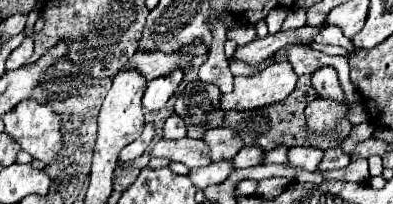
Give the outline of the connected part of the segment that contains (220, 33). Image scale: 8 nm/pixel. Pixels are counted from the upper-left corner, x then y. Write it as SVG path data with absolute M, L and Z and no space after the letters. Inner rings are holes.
M213 26L211 32L213 32L213 44L209 46L207 62L199 68L199 78L203 82L215 84L223 94L227 94L233 90L233 74L229 72L229 60L223 54L227 28Z

